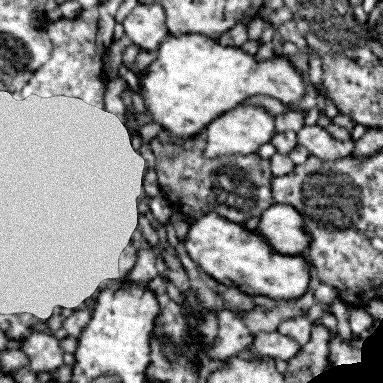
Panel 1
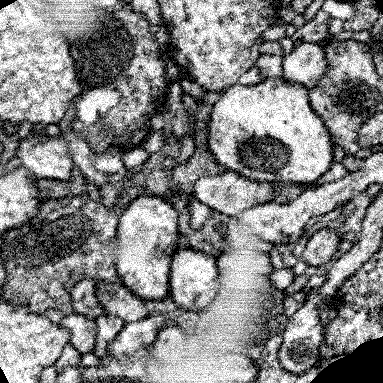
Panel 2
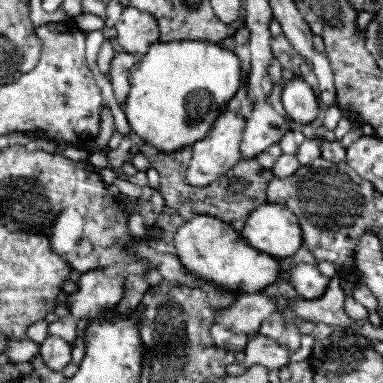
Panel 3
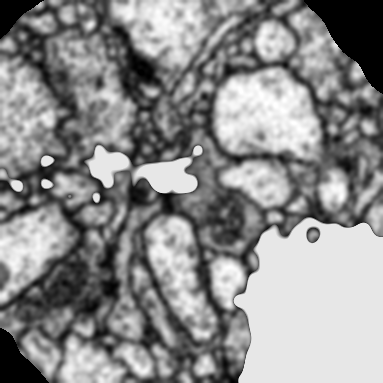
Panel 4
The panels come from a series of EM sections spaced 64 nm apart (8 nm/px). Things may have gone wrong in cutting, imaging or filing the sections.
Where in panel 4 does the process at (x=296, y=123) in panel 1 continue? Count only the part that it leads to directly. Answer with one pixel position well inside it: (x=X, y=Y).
(x=300, y=204)

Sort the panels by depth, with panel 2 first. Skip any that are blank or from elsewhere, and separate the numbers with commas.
2, 3, 4, 1

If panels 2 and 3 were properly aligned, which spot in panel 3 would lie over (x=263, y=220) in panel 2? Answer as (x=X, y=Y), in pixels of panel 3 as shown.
(x=250, y=142)

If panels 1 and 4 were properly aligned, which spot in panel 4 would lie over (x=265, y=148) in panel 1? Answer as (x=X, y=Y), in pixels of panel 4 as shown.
(x=274, y=213)

